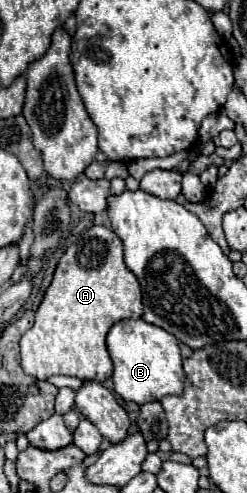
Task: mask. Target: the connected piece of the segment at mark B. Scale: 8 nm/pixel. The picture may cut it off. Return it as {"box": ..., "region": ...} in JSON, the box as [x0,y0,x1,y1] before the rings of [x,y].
{"box":[109,320,183,404],"region":[[[119,320],[109,330],[109,356],[113,360],[113,388],[125,402],[147,404],[161,400],[167,394],[179,396],[183,392],[183,368],[179,342],[173,334],[145,320]]]}

